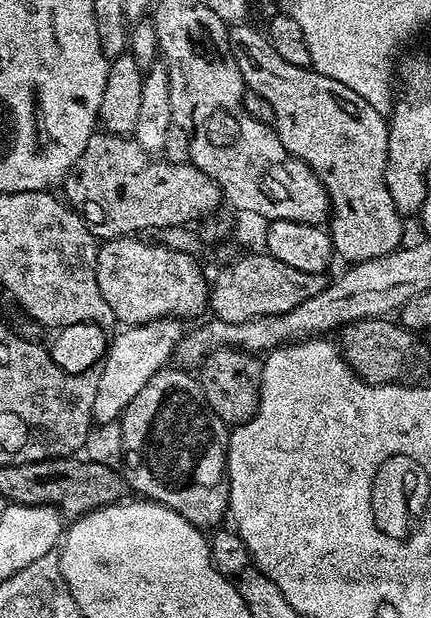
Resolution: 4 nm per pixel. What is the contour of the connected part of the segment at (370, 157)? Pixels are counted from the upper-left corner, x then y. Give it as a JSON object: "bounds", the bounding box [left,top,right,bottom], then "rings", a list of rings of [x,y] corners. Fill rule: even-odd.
{"bounds":[227,24,404,264],"rings":[[[235,24],[228,29],[227,35],[233,60],[237,60],[237,68],[241,68],[244,87],[250,93],[265,96],[265,100],[269,100],[275,117],[275,135],[279,137],[281,144],[285,144],[289,153],[313,168],[327,190],[331,201],[329,233],[334,253],[338,257],[340,254],[344,263],[354,264],[380,258],[400,249],[404,219],[393,204],[393,196],[389,196],[389,188],[385,184],[389,122],[384,111],[373,108],[373,104],[369,104],[365,96],[357,96],[353,88],[345,88],[345,84],[337,84],[337,80],[321,76],[321,72],[310,66],[289,64],[289,60],[285,60],[274,50],[262,29],[254,30],[251,24]]]}

